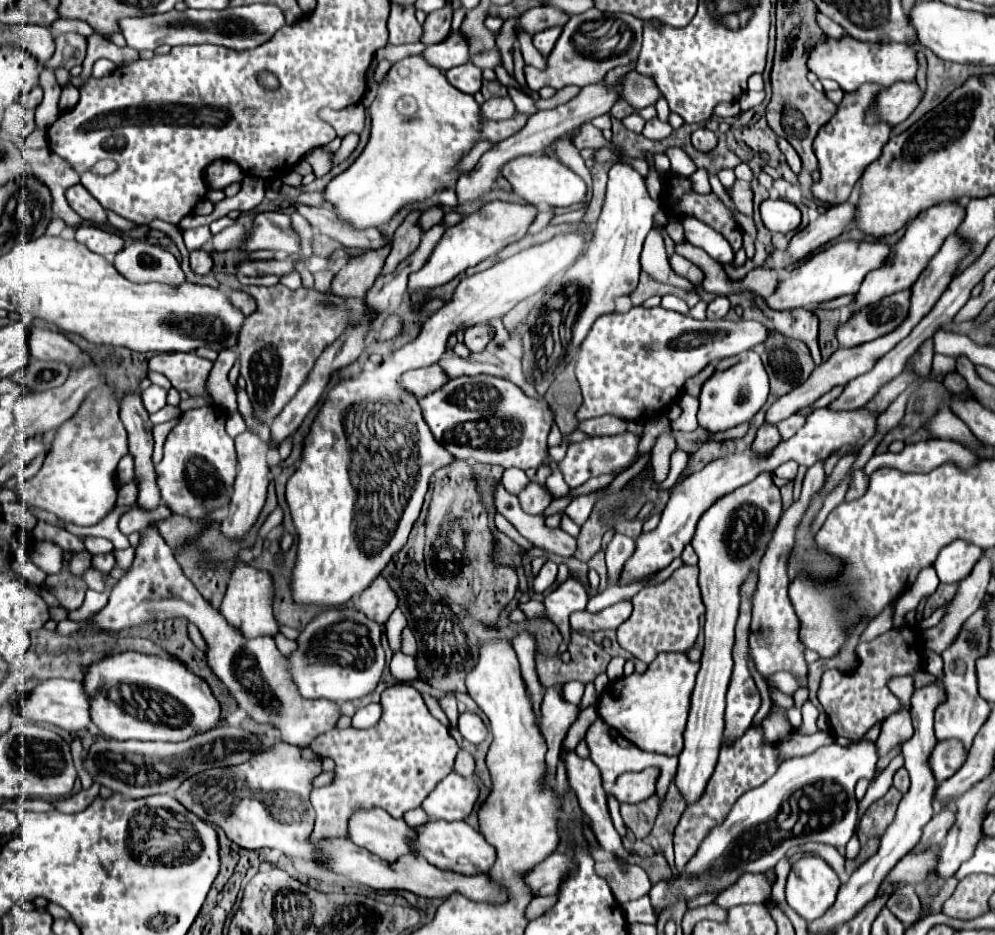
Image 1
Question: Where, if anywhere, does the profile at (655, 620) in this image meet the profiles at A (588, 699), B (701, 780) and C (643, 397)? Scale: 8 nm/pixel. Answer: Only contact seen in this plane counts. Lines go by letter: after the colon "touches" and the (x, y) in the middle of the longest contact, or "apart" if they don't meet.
A: apart
B: touches (700, 590)
C: apart

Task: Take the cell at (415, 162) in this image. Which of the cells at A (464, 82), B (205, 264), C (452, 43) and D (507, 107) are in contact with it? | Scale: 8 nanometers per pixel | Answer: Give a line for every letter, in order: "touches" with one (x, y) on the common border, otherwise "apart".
A: touches (456, 87)
B: apart
C: touches (431, 64)
D: touches (493, 119)

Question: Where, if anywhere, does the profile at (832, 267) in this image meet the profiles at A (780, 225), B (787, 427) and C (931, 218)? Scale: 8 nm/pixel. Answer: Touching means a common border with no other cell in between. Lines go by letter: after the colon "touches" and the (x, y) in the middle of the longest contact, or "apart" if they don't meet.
A: apart
B: apart
C: touches (873, 269)

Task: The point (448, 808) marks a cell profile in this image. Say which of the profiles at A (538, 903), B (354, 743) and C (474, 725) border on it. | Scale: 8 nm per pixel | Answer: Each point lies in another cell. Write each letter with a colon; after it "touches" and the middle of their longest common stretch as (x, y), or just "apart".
A: apart
B: touches (435, 786)
C: apart

